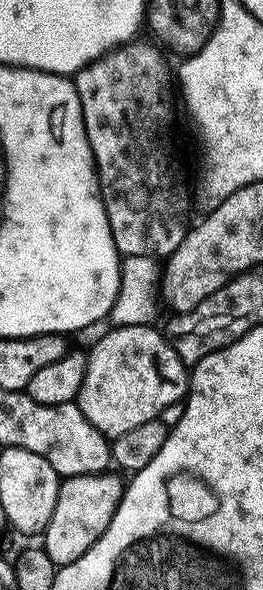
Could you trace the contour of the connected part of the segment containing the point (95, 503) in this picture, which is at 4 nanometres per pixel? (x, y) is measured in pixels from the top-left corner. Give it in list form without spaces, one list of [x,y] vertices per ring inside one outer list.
[[[113,473],[66,476],[60,484],[55,513],[51,513],[51,521],[47,521],[43,532],[43,546],[47,557],[51,557],[58,568],[63,568],[83,557],[83,553],[106,531],[115,509],[121,503],[125,485]]]

